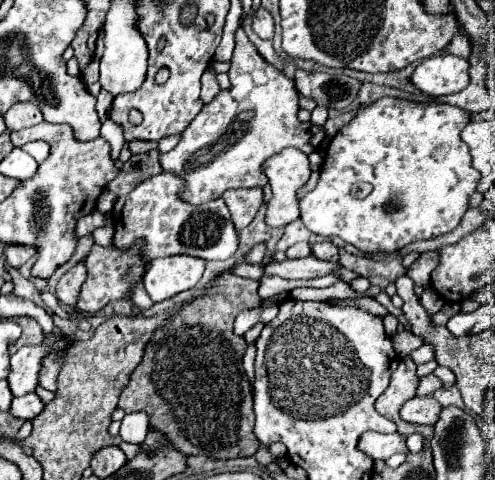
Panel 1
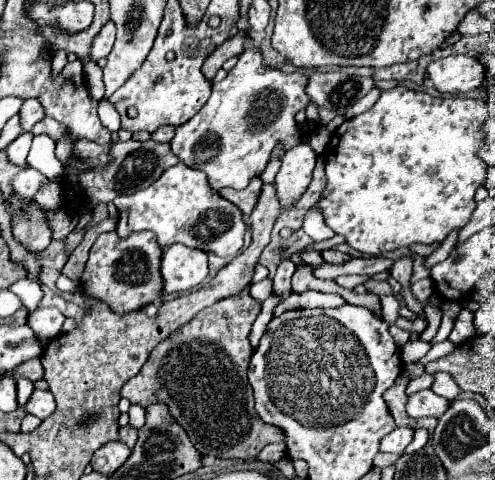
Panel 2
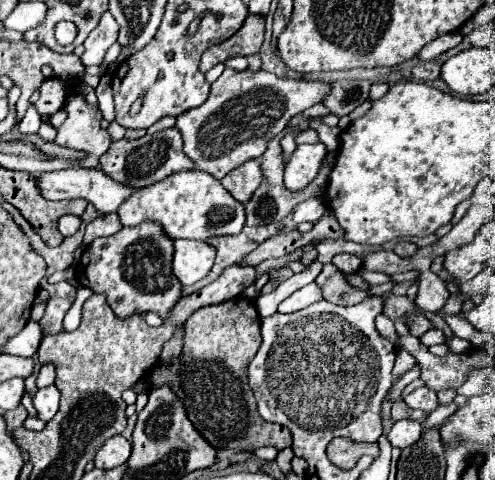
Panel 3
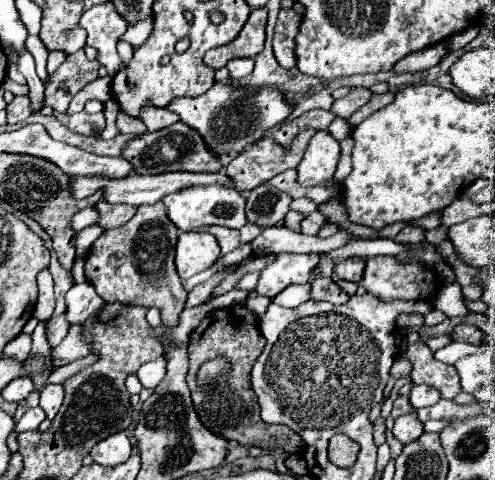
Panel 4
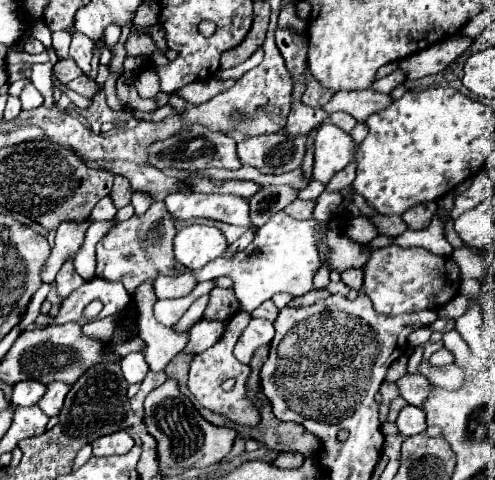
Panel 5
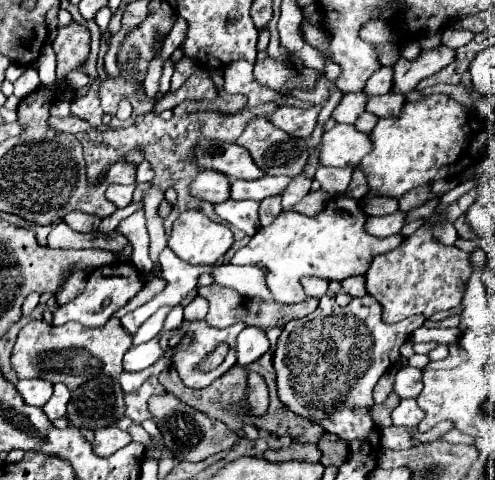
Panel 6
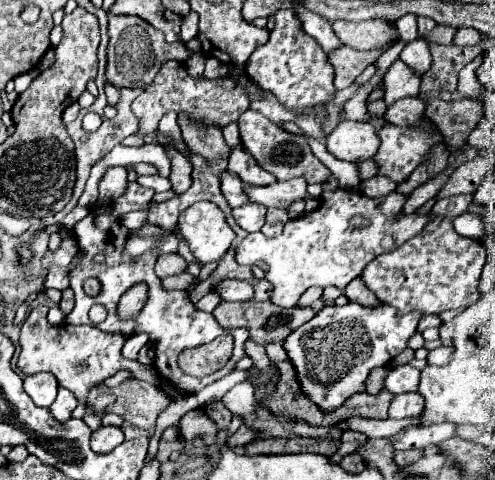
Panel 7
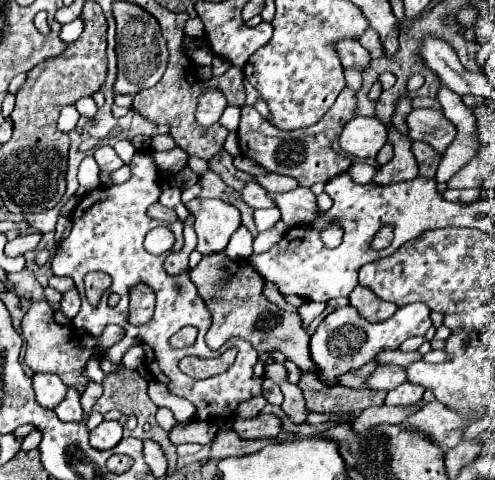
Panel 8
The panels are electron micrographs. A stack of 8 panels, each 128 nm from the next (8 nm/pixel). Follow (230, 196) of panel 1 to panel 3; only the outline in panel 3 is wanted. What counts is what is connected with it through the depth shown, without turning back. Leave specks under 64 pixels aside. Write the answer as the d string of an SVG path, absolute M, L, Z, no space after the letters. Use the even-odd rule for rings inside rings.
M246 160L236 172L230 172L230 176L224 176L222 186L242 204L246 204L252 196L252 192L262 184L264 172L260 168L260 160Z

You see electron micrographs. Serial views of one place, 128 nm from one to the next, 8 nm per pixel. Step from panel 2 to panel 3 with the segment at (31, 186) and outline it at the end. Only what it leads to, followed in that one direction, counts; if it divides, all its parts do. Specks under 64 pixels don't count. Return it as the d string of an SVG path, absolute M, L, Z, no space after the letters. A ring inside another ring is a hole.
M68 168L68 170L58 170L58 172L46 172L46 174L38 176L38 186L40 186L42 196L48 200L82 198L86 202L92 202L98 208L98 212L102 212L102 214L116 212L120 208L120 204L124 200L128 200L128 196L132 196L132 192L138 192L138 188L128 188L126 184L116 184L116 180L112 180L100 168Z

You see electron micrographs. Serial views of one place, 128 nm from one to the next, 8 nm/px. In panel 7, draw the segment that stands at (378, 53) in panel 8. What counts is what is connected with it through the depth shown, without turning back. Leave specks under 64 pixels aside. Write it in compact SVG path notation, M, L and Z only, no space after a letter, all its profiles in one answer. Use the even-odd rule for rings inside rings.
M382 19L364 20L358 24L334 22L332 28L336 36L344 40L344 44L356 50L373 50L400 39L396 26L390 26Z

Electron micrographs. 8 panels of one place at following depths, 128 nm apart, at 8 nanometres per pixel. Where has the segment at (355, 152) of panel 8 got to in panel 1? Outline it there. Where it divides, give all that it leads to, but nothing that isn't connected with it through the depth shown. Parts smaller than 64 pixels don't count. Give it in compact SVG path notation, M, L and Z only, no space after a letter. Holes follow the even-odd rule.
M286 148L280 154L272 156L266 164L264 164L264 172L268 176L268 182L272 186L272 198L268 200L268 210L266 210L266 222L270 226L286 226L290 222L294 222L300 216L300 208L298 208L298 190L308 182L310 178L310 160L304 152L296 150L296 148Z

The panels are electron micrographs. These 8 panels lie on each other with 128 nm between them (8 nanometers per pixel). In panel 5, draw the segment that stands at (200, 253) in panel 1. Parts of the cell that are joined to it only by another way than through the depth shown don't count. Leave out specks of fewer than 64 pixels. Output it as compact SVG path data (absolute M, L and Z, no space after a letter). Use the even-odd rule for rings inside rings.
M170 194L166 200L166 208L174 218L212 218L220 222L228 222L232 226L250 228L252 220L248 220L248 202L240 196L232 194Z

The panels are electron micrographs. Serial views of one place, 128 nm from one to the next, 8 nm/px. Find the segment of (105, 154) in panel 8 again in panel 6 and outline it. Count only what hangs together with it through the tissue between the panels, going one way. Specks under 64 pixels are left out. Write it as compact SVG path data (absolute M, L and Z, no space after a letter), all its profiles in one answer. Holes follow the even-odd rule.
M110 184L106 188L106 198L110 202L114 202L118 208L124 208L132 202L132 192L134 192L134 184L132 186L120 186L120 184Z

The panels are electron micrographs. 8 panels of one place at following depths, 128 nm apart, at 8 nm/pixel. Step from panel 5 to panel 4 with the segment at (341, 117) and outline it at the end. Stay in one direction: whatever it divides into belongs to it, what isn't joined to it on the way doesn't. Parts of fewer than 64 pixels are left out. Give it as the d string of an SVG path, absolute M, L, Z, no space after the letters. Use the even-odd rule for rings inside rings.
M336 118L336 120L328 126L328 132L330 132L336 140L344 140L346 136L350 136L350 134L352 134L352 126L350 126L346 120Z

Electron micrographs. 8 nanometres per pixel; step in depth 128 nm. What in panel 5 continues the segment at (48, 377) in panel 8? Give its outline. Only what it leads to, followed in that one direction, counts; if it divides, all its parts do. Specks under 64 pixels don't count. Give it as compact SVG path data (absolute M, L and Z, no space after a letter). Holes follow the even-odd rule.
M26 380L26 382L18 382L14 384L14 392L12 392L12 402L16 406L34 406L40 402L40 398L44 396L46 386L36 382L36 380Z

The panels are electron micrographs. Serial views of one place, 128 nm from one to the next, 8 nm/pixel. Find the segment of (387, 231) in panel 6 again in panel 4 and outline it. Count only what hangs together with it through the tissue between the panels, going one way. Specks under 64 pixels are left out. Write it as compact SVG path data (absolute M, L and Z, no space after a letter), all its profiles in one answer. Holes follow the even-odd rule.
M264 228L260 236L252 240L254 252L332 252L348 244L354 236L348 230L338 230L330 238L318 238L318 236L306 236L302 232L294 232L290 228Z

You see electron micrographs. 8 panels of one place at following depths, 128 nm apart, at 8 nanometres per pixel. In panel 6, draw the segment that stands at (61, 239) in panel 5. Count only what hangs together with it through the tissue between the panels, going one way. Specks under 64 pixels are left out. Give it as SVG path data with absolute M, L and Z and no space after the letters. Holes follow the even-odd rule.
M70 212L70 214L64 216L64 220L76 232L98 230L98 226L100 226L100 218L98 216L90 216L90 214L84 214L84 212Z

